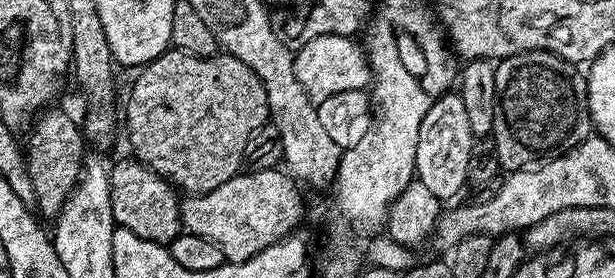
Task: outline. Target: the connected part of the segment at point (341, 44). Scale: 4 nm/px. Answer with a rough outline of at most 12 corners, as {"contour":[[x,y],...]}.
{"contour":[[346,35],[295,48],[294,73],[317,105],[365,90],[363,46]]}

